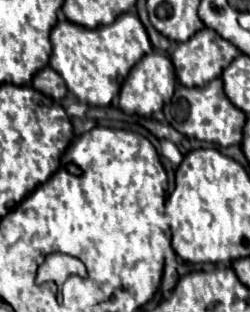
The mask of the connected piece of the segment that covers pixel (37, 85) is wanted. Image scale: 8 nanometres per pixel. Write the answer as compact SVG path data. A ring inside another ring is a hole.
M46 67L40 73L36 73L36 77L32 79L32 87L56 101L60 101L68 93L64 79L52 67Z

